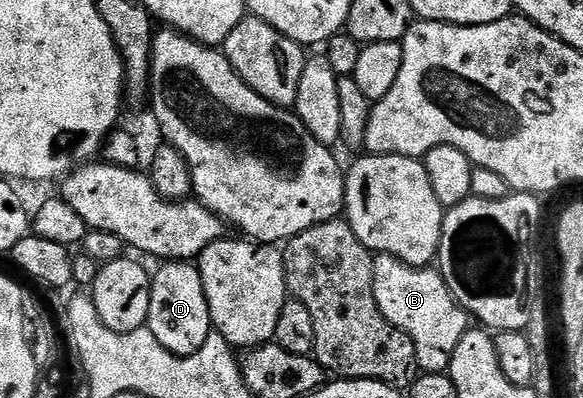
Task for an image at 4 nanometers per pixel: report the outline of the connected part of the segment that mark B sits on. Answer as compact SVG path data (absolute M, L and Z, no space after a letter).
M389 253L373 256L372 262L374 263L374 299L382 315L414 343L416 364L423 372L445 372L454 355L454 347L458 347L458 339L462 339L462 335L466 335L466 331L470 328L470 318L467 311L454 299L454 295L450 295L439 268L407 265L397 257L390 256Z

